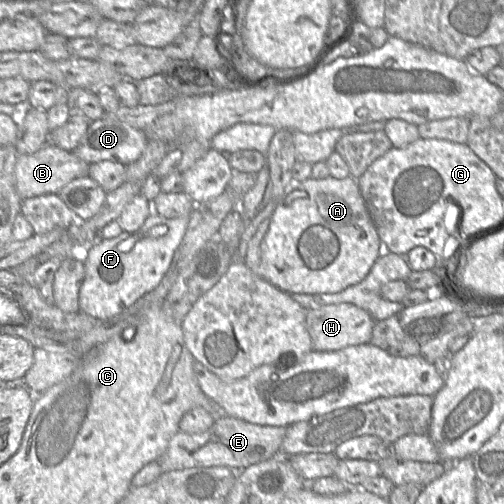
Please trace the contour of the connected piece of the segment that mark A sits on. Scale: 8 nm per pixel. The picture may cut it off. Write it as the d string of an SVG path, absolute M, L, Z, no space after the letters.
M352 176L337 179L312 177L293 183L288 193L277 203L270 225L260 245L259 275L286 293L338 293L362 281L376 259L382 254L383 243Z

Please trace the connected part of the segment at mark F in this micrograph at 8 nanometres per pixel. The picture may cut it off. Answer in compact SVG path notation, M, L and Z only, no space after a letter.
M152 212L137 231L123 231L113 239L99 239L89 249L84 262L85 277L79 291L80 311L97 319L110 319L154 290L167 273L189 222L190 217L168 219Z

